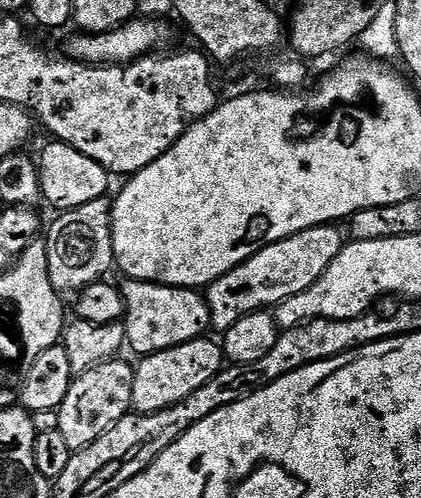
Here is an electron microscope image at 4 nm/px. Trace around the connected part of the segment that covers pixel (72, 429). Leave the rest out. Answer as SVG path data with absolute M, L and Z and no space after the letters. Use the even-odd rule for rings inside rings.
M124 359L102 361L97 367L89 367L89 371L78 374L69 387L69 395L65 395L65 403L59 408L59 427L61 435L65 435L65 443L69 443L72 451L89 447L109 427L113 427L128 413L133 406L133 379L135 365Z

